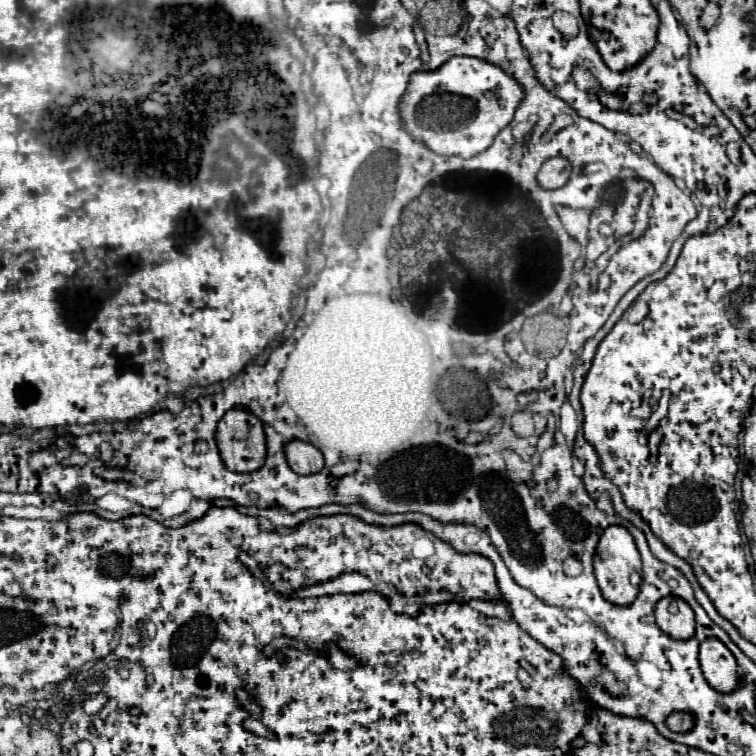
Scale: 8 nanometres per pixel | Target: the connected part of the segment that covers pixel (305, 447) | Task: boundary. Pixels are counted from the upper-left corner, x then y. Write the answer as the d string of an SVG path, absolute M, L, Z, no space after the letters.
M292 439L284 447L286 459L290 469L300 473L300 475L310 475L318 473L324 468L323 455L312 443Z

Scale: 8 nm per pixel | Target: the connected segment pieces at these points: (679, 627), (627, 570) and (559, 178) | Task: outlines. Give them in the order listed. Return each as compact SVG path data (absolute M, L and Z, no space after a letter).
M664 597L658 601L654 615L656 615L656 625L670 635L672 639L692 639L694 637L694 629L696 629L696 621L694 621L694 611L688 607L686 601L676 599L678 601L678 613L672 615L668 611L672 597Z
M612 525L600 537L600 543L594 555L594 573L596 573L596 581L602 591L602 597L608 603L622 605L622 607L634 603L640 591L640 583L642 583L642 561L640 561L640 553L634 545L632 535L624 527Z
M554 157L540 167L536 179L538 179L538 185L544 189L558 189L568 181L570 173L572 173L572 165L562 157Z

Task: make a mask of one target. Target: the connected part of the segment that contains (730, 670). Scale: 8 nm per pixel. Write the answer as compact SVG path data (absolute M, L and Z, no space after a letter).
M706 639L700 645L700 665L706 681L718 693L730 693L738 687L736 659L722 641Z

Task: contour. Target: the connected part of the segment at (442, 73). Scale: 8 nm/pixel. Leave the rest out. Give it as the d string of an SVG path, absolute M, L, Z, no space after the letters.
M452 57L434 71L416 71L410 75L408 87L400 99L400 119L402 129L414 139L424 143L430 151L438 155L458 155L472 157L486 151L494 137L512 121L516 107L524 99L522 87L500 67L474 57Z

